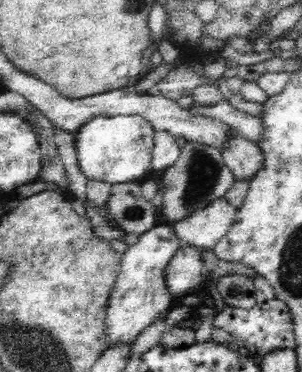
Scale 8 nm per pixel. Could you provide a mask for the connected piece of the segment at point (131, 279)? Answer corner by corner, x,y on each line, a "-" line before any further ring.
158,222
154,228
150,228
150,230
141,234
138,242
125,250
122,257
122,268
114,283
107,306
106,345
103,346
103,350
106,350
108,347
117,346
118,343
133,344
136,337
140,336
160,314
168,312
174,306
174,298
170,296
168,285
166,285
165,273
170,259
176,254
176,250
183,245
184,242
176,235
172,225
167,222

